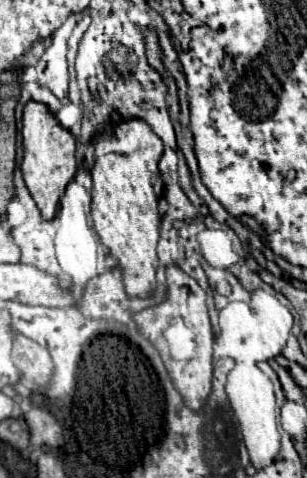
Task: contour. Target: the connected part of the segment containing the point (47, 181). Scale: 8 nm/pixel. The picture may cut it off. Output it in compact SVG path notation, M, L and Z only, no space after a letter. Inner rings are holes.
M27 101L23 109L23 147L25 147L25 157L23 157L23 179L25 185L35 199L43 219L53 219L61 193L67 187L67 183L73 179L77 171L75 163L75 137L61 127L61 123L55 119L55 115L49 111L45 103L39 101Z

